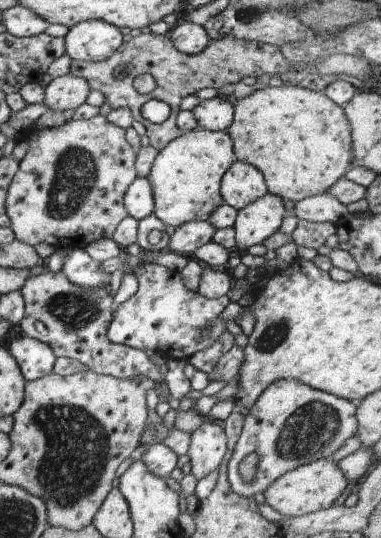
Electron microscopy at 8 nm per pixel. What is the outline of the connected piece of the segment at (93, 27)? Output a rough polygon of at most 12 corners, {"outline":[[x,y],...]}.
{"outline":[[79,22],[64,37],[71,61],[105,61],[123,43],[120,28]]}

